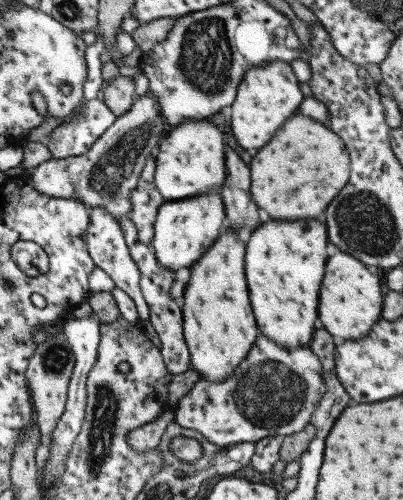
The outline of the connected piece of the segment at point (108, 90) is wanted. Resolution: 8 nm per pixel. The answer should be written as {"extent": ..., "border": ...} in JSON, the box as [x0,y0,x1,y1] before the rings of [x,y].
{"extent":[99,75,135,116],"border":[[[117,75],[101,87],[99,98],[115,116],[122,115],[135,99],[132,78]]]}

